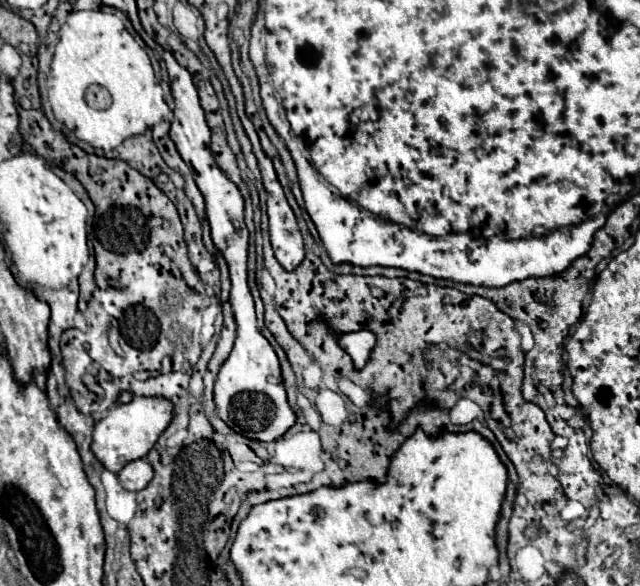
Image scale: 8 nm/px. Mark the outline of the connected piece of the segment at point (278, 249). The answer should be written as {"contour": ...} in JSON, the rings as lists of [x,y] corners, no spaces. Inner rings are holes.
{"contour":[[[255,142],[253,146],[253,152],[257,156],[257,162],[259,162],[259,170],[261,170],[261,176],[263,176],[263,186],[267,190],[267,214],[269,214],[269,234],[271,234],[271,246],[275,250],[275,258],[281,262],[281,266],[285,270],[295,270],[303,258],[305,258],[305,244],[303,244],[303,236],[301,236],[301,230],[297,226],[297,218],[291,210],[291,206],[287,204],[287,198],[283,194],[283,188],[277,180],[277,174],[273,170],[273,162],[269,156],[265,156],[265,152],[261,150],[261,144]]]}

